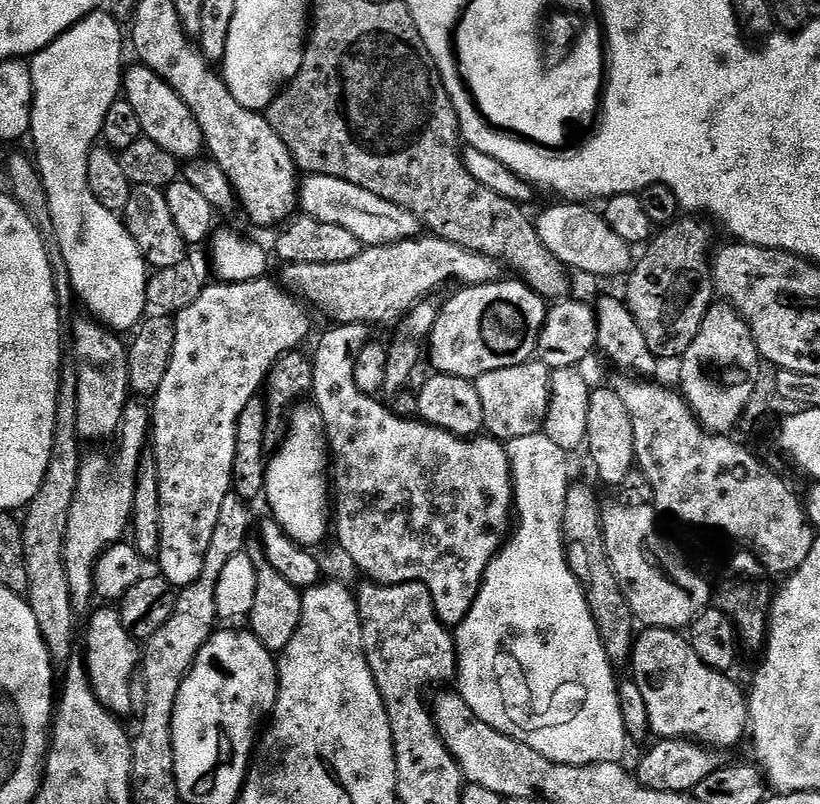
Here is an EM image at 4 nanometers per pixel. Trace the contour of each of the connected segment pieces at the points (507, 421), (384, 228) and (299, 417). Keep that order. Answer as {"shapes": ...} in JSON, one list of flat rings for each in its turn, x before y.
{"shapes":[[[529,362,510,366,506,370,490,370,490,374,482,374,475,380,478,398,482,398,482,414,484,426,489,437,501,442,526,438,537,435,543,429,544,419,547,418,547,408,551,400,550,369,539,362]],[[305,175,300,186,299,207,303,215,318,222,350,230,350,234,354,234,354,238,358,238,364,246,401,244,403,240,417,239,422,232,419,218,410,210,386,198,378,198,378,194,370,194,370,190,362,190,362,186,354,186,354,182,333,176]],[[304,402,294,408,290,414,292,422,288,426,288,437,284,440,280,452,271,453,268,469,266,470,266,486,264,496,268,500,271,519,282,526,282,530,296,544,312,546,320,544,330,536,330,512,324,507,330,504,330,449,328,433,324,430,322,414,315,403]]]}

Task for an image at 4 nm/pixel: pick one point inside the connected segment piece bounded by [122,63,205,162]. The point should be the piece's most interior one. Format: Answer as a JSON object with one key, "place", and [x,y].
{"place":[166,120]}

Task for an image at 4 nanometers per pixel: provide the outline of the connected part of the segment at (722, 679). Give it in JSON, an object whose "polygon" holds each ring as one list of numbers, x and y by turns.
{"polygon":[[687,635,677,636,677,640,637,639,632,647,630,676,642,690,646,714,650,714,651,735,713,744,716,748,734,747,743,736,745,739,750,728,745,689,740,689,728,674,704,664]]}

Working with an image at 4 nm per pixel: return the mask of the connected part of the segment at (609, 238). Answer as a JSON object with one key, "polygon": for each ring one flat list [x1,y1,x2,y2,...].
{"polygon":[[556,202,553,208,548,208,534,223,542,242,563,262,569,270,577,268,588,276,620,276,631,273,634,267,633,249,604,220,599,211,591,212,584,202]]}

